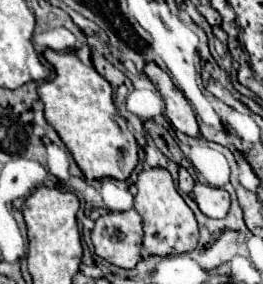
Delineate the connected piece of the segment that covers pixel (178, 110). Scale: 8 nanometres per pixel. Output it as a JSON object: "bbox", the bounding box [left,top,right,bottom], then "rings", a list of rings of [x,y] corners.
{"bbox":[144,64,200,138],"rings":[[[146,64],[144,72],[148,74],[148,78],[158,86],[158,90],[164,96],[166,102],[166,116],[172,122],[172,126],[180,132],[184,132],[186,136],[198,138],[200,136],[200,126],[194,114],[192,104],[186,100],[186,96],[174,86],[174,82],[170,80],[170,76],[160,70],[156,64]]]}

